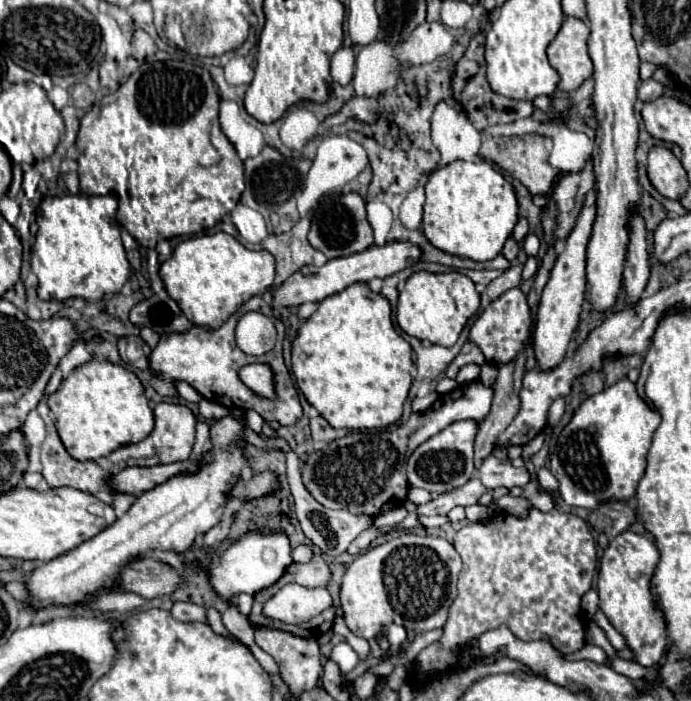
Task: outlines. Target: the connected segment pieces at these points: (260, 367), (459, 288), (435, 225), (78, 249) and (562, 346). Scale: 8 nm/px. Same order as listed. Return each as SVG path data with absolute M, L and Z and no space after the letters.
M250 363L246 367L240 367L238 377L254 395L264 399L274 399L274 371L266 367L266 363Z
M412 273L398 297L396 323L400 329L420 341L430 341L442 347L452 347L458 341L466 321L476 315L480 309L480 295L474 289L474 283L462 273Z
M454 161L436 169L426 183L424 235L444 253L472 261L490 261L502 253L504 241L518 221L518 199L512 183L488 161Z
M71 195L64 197L46 197L36 210L36 243L32 247L32 271L38 277L38 297L44 301L56 299L84 299L100 301L104 295L114 295L122 289L131 274L131 266L126 259L126 251L120 239L120 225L116 219L116 199L112 195L94 197L94 195Z
M590 189L586 193L586 201L576 221L576 227L572 229L568 239L560 245L558 259L542 291L542 299L540 299L538 315L536 315L534 343L532 343L538 367L542 367L542 371L550 371L550 367L558 367L558 363L562 363L562 359L566 357L568 345L572 341L572 335L578 329L580 311L582 311L582 295L586 291L586 245L592 235L594 219L596 219L596 195L594 195L594 189Z

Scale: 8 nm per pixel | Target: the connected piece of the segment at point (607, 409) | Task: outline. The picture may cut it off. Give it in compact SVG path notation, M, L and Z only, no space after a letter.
M628 377L582 401L550 455L550 471L560 483L562 499L588 511L598 509L606 501L632 499L646 469L646 451L658 423L658 411L638 395L636 385Z

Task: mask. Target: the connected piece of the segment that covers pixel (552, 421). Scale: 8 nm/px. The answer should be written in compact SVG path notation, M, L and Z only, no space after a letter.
M556 399L556 401L552 403L550 411L548 411L548 425L550 425L550 427L558 425L562 413L564 413L564 399Z

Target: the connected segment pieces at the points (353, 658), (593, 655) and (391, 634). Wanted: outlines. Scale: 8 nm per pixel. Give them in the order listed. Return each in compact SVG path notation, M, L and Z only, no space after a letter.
M338 643L334 649L332 649L332 655L330 655L338 665L340 665L340 671L346 673L346 671L352 671L356 665L358 665L358 655L356 651L348 645L348 643Z
M586 644L581 650L572 654L566 654L564 657L570 661L590 660L598 664L607 661L605 652L600 647L591 644Z
M390 625L388 627L388 641L390 641L390 651L384 657L390 657L400 649L400 645L406 641L406 629L400 625Z

